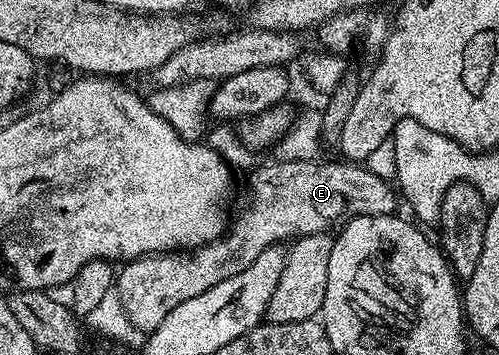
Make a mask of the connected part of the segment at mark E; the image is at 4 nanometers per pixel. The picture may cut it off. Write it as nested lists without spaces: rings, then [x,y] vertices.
[[[345,160],[272,161],[258,170],[248,171],[245,207],[234,218],[232,215],[220,238],[188,252],[147,254],[143,258],[134,258],[116,271],[115,289],[123,304],[123,312],[127,312],[135,328],[146,332],[159,328],[159,323],[178,304],[184,304],[191,300],[191,296],[199,296],[199,292],[207,292],[207,288],[215,288],[215,284],[243,272],[243,268],[248,268],[259,252],[285,240],[281,238],[293,240],[303,234],[324,234],[332,222],[340,223],[359,216],[398,213],[398,191],[392,185],[389,187],[375,171],[368,170],[368,165],[350,164]]]

